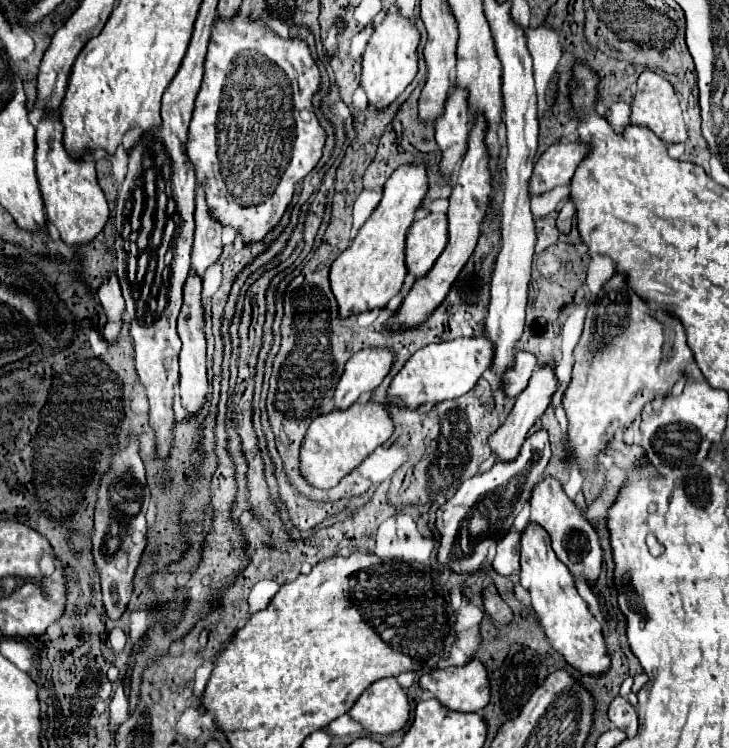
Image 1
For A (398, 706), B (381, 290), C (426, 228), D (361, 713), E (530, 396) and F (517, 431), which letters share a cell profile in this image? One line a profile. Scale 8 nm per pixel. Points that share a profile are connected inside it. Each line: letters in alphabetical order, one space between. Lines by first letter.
A D
B
C
E F

